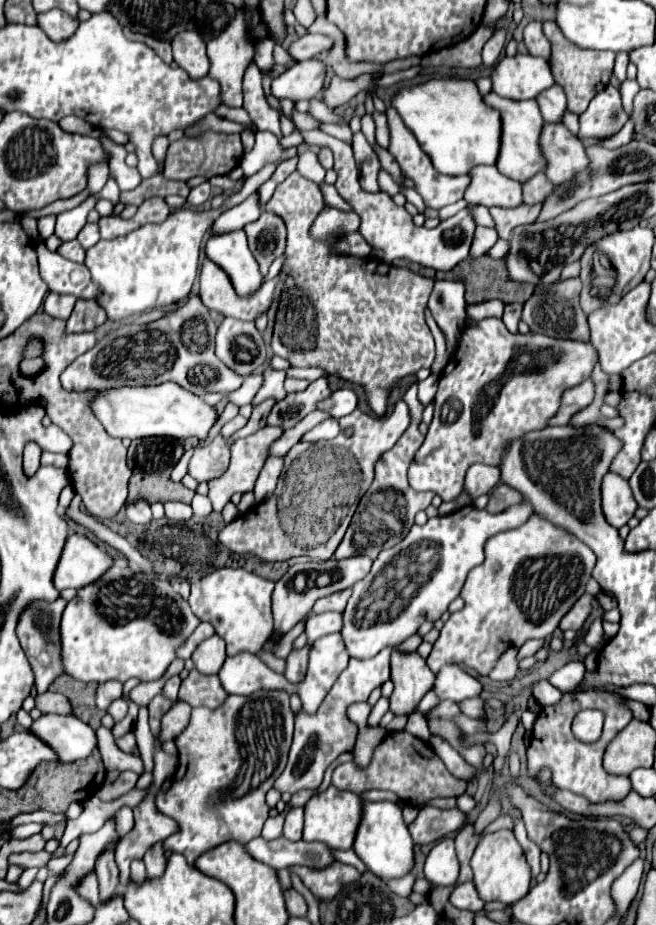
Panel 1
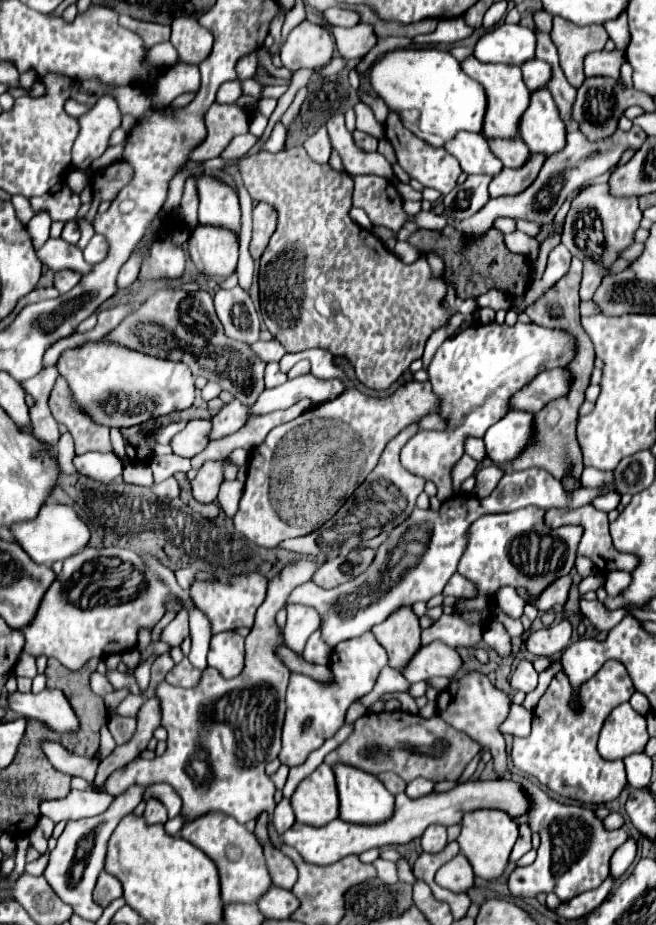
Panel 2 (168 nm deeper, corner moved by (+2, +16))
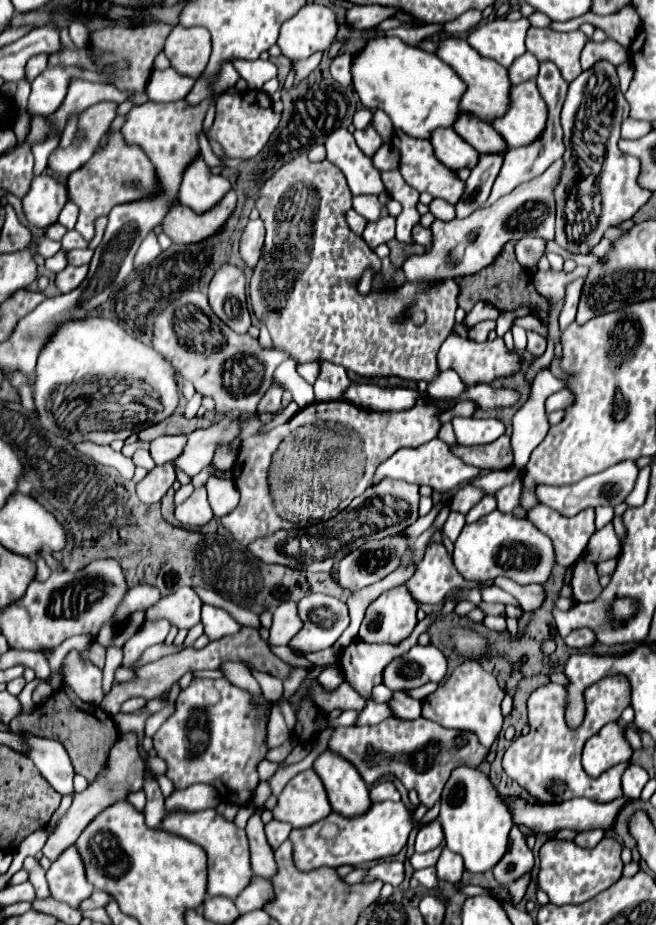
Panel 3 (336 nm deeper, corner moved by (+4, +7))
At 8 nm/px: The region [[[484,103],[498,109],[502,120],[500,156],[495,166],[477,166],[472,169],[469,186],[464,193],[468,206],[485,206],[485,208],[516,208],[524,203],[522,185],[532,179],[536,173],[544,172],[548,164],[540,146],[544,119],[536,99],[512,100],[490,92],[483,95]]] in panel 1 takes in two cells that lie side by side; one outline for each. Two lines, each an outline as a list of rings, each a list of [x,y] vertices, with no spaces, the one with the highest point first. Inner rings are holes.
[[[494,91],[483,95],[483,100],[486,105],[498,109],[501,114],[500,156],[498,156],[495,167],[503,176],[524,185],[525,181],[532,179],[536,173],[544,172],[548,164],[540,146],[541,132],[543,132],[545,123],[540,113],[540,107],[538,107],[536,99],[512,100],[498,96]]]
[[[477,166],[472,169],[469,186],[464,193],[468,206],[485,208],[516,208],[524,203],[520,182],[500,174],[495,166]]]

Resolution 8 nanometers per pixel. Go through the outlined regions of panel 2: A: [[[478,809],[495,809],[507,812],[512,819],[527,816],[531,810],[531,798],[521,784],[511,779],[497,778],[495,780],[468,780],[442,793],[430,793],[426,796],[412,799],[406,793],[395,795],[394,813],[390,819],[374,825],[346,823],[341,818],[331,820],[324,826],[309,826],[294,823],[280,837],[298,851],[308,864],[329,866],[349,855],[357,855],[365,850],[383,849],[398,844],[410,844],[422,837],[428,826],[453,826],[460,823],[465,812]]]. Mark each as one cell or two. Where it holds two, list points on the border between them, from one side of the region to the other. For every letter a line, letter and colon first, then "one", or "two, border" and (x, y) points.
A: one

